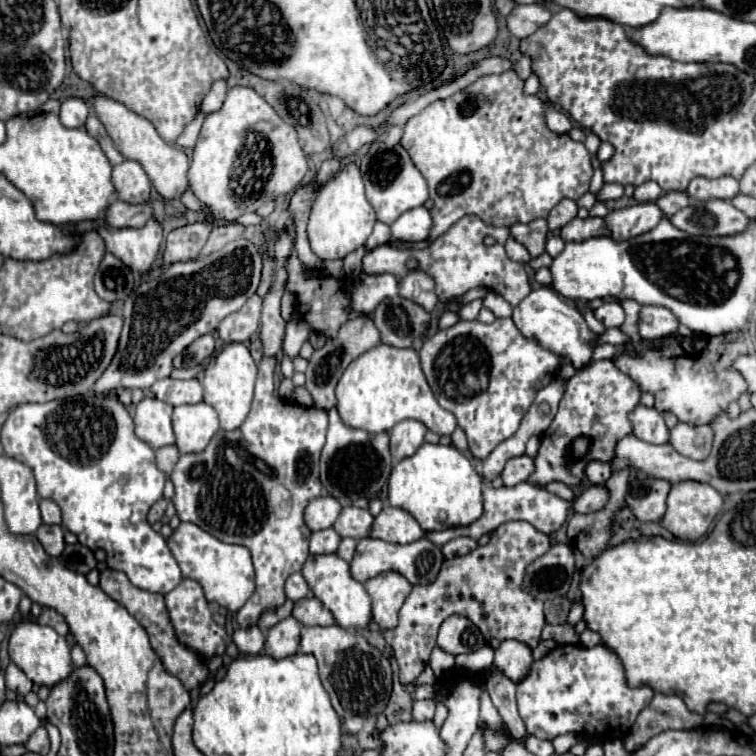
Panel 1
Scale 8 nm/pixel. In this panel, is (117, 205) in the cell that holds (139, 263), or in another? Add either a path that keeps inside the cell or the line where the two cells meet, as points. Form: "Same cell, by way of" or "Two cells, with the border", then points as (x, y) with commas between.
Two cells, with the border (105, 224), (110, 226), (110, 228), (140, 228), (140, 226), (145, 226), (151, 219), (154, 218)

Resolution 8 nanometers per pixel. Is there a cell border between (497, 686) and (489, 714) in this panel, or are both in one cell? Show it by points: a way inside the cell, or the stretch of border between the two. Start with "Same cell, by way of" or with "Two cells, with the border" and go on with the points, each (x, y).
Two cells, with the border (486, 690), (489, 692), (491, 701), (493, 702), (493, 705), (497, 708), (499, 715), (501, 715), (501, 717), (503, 718), (504, 726)

